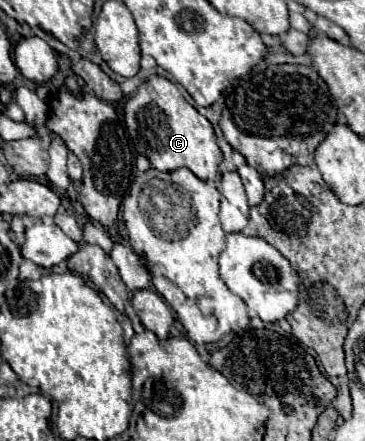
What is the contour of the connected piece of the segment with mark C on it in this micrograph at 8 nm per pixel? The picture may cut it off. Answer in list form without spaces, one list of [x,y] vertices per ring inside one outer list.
[[[149,76],[139,86],[139,90],[125,104],[125,124],[127,124],[129,136],[131,136],[133,144],[135,144],[135,150],[139,154],[147,156],[153,168],[157,168],[161,172],[173,172],[177,168],[189,168],[199,180],[213,180],[217,176],[219,164],[223,160],[223,152],[217,146],[217,138],[215,138],[211,122],[205,116],[201,116],[181,96],[179,88],[173,82],[169,82],[167,78],[163,78],[163,76]]]

